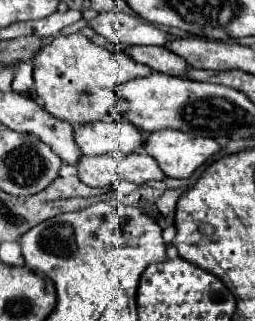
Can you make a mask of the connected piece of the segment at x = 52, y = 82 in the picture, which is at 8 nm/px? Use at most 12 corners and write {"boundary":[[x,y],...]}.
{"boundary":[[84,34],[34,56],[54,118],[84,126],[124,104],[118,86],[154,72]]}

